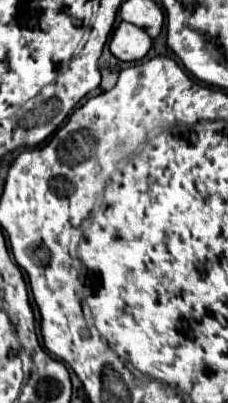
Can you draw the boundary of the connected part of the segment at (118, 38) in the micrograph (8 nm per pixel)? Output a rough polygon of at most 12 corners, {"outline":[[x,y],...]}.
{"outline":[[120,23],[110,51],[120,61],[140,61],[152,47],[148,33]]}

